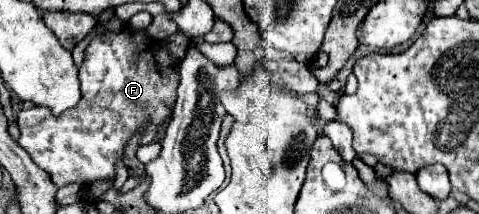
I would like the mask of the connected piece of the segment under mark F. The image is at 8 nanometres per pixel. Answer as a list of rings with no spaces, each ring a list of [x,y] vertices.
[[[100,24],[100,32],[96,38],[92,38],[84,50],[84,62],[82,62],[82,98],[76,108],[54,116],[50,108],[34,106],[30,110],[20,110],[16,124],[20,130],[18,144],[28,152],[32,162],[46,170],[52,178],[52,182],[60,186],[68,184],[80,184],[90,186],[92,182],[100,180],[114,180],[116,176],[116,160],[124,158],[126,142],[144,128],[140,144],[150,144],[158,138],[158,128],[166,120],[170,120],[176,88],[180,84],[180,58],[174,58],[164,50],[164,44],[160,46],[158,40],[150,38],[146,30],[132,30],[126,26],[122,32],[110,32],[104,24]]]

